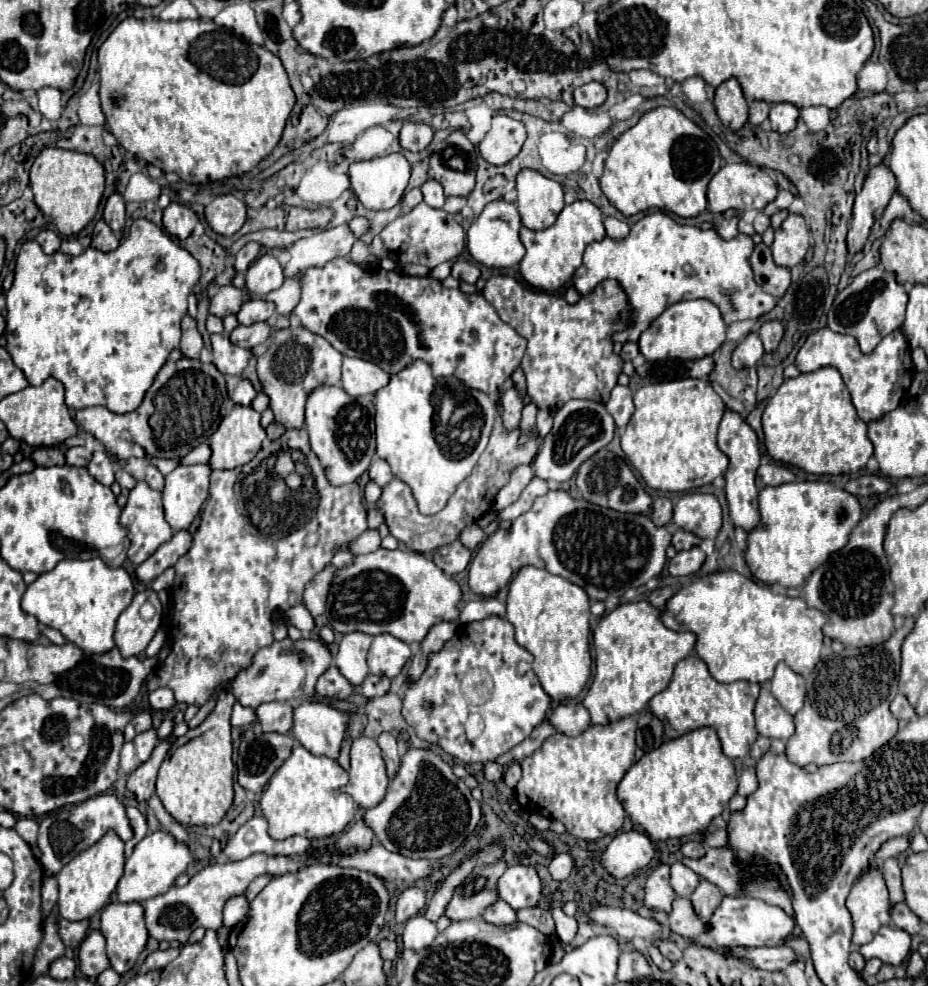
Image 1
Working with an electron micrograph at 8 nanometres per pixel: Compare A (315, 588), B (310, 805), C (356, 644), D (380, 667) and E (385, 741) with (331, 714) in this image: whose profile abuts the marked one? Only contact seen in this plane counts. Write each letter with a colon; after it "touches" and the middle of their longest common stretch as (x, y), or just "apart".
A: apart
B: touches (314, 753)
C: apart
D: apart
E: apart

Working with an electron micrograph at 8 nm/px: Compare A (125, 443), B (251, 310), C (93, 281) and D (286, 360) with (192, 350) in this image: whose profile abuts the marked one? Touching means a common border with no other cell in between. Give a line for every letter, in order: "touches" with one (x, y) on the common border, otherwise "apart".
A: touches (190, 357)
B: apart
C: touches (180, 330)
D: apart

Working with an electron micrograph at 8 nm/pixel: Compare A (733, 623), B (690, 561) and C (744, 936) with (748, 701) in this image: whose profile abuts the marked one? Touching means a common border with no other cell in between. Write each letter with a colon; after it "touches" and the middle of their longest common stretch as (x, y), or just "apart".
A: touches (722, 681)
B: apart
C: apart

